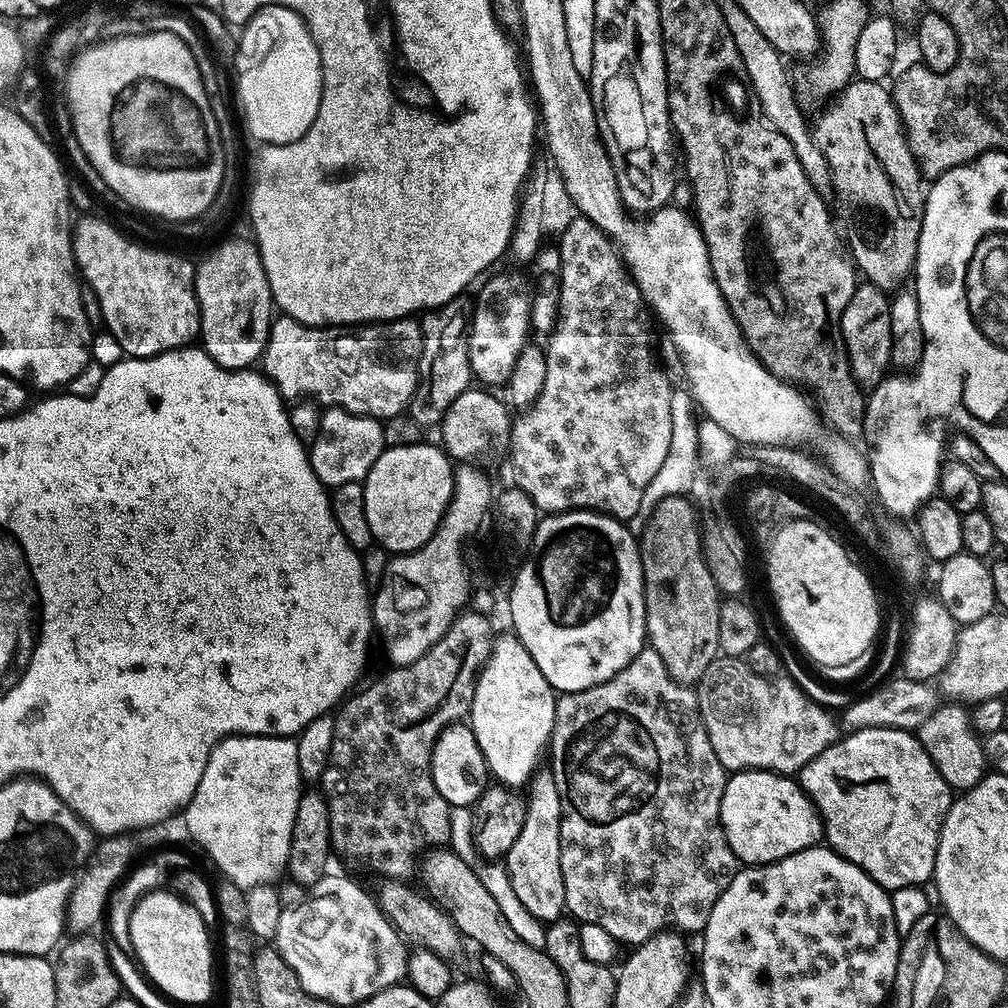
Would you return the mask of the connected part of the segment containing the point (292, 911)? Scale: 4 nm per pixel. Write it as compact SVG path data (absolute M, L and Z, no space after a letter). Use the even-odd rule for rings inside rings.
M344 876L319 877L313 886L312 896L301 904L285 907L282 918L278 918L278 934L274 947L282 954L282 958L298 974L298 982L311 996L329 1000L333 1006L352 1004L358 1006L366 998L378 994L387 988L401 983L408 974L409 945L403 936L396 931L376 903L373 893L367 892L360 884L347 880Z

